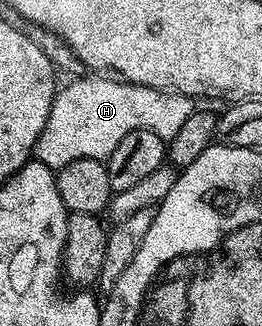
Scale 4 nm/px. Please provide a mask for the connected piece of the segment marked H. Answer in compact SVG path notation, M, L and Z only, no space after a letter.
M98 73L87 76L87 79L74 79L67 87L59 86L55 90L48 119L33 149L37 162L51 169L77 159L105 161L130 131L148 129L168 141L176 137L176 129L180 129L196 109L195 100L189 95L158 91L155 87L119 81Z

